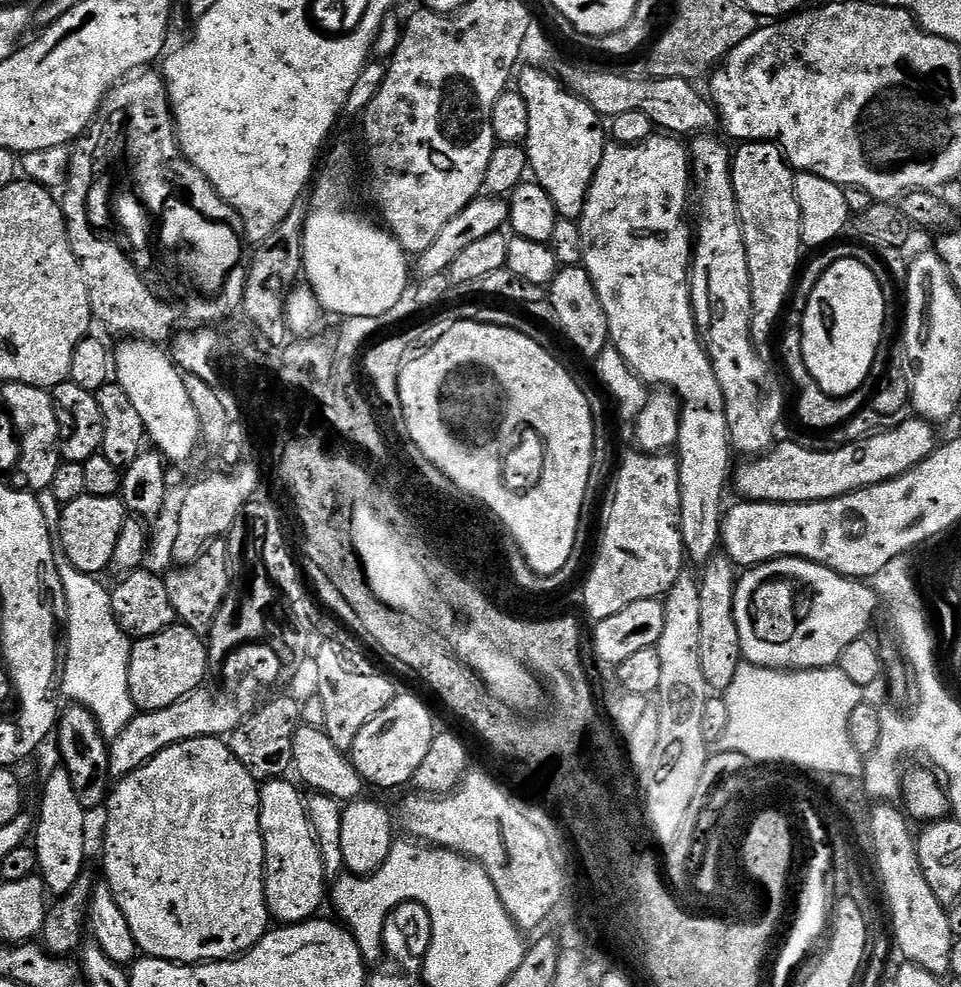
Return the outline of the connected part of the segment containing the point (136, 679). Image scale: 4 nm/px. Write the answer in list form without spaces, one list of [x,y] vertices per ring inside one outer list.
[[[179,622],[171,624],[166,630],[133,643],[128,667],[130,698],[140,712],[157,712],[166,706],[174,706],[174,702],[203,685],[200,683],[208,668],[210,661],[205,637]]]

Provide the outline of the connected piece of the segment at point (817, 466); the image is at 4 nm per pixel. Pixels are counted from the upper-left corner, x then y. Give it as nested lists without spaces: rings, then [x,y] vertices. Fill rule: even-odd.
[[[905,418],[895,428],[841,443],[841,448],[833,452],[819,452],[800,444],[777,443],[771,450],[745,459],[745,464],[735,469],[734,488],[736,484],[737,490],[744,495],[741,497],[748,502],[809,504],[815,500],[833,500],[860,488],[881,484],[883,480],[895,480],[919,466],[938,447],[936,432],[932,428],[935,427],[923,418]]]

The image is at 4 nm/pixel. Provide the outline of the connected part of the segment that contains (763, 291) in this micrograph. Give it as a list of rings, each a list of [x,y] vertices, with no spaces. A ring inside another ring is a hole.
[[[744,142],[737,148],[740,149],[735,149],[732,158],[732,181],[750,266],[752,341],[764,346],[784,312],[784,303],[789,303],[802,264],[800,207],[794,194],[796,177],[779,144]]]

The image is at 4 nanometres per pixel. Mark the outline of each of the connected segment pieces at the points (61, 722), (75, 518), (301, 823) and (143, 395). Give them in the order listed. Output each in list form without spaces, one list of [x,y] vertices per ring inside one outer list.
[[[72,704],[59,713],[54,729],[54,741],[60,751],[59,763],[74,782],[74,794],[85,810],[92,810],[105,803],[110,795],[110,744],[100,732],[98,722],[90,710],[80,704]]]
[[[85,494],[82,498],[74,498],[74,502],[63,505],[60,513],[59,547],[79,572],[103,573],[109,567],[125,519],[126,511],[119,495]]]
[[[281,778],[267,781],[260,790],[260,829],[264,835],[264,893],[269,917],[281,925],[300,924],[303,920],[311,920],[319,913],[316,911],[326,904],[326,877],[322,854],[316,844],[316,837],[312,835],[305,797],[300,797],[301,789],[293,784],[288,778]]]
[[[124,338],[114,348],[114,380],[130,397],[130,402],[138,409],[142,417],[147,439],[160,447],[159,455],[165,461],[173,460],[176,464],[184,464],[191,458],[194,448],[200,444],[200,419],[194,410],[194,402],[190,402],[190,394],[186,394],[184,376],[171,355],[164,352],[159,343],[139,338]]]

